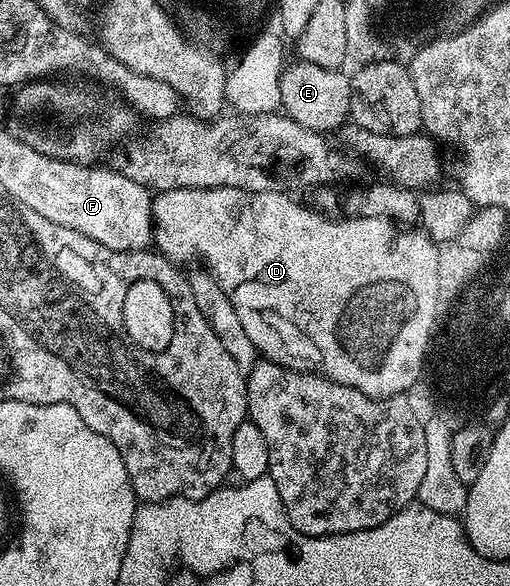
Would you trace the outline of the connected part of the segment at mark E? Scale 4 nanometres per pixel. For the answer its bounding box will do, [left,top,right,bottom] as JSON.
[281,60,353,132]

